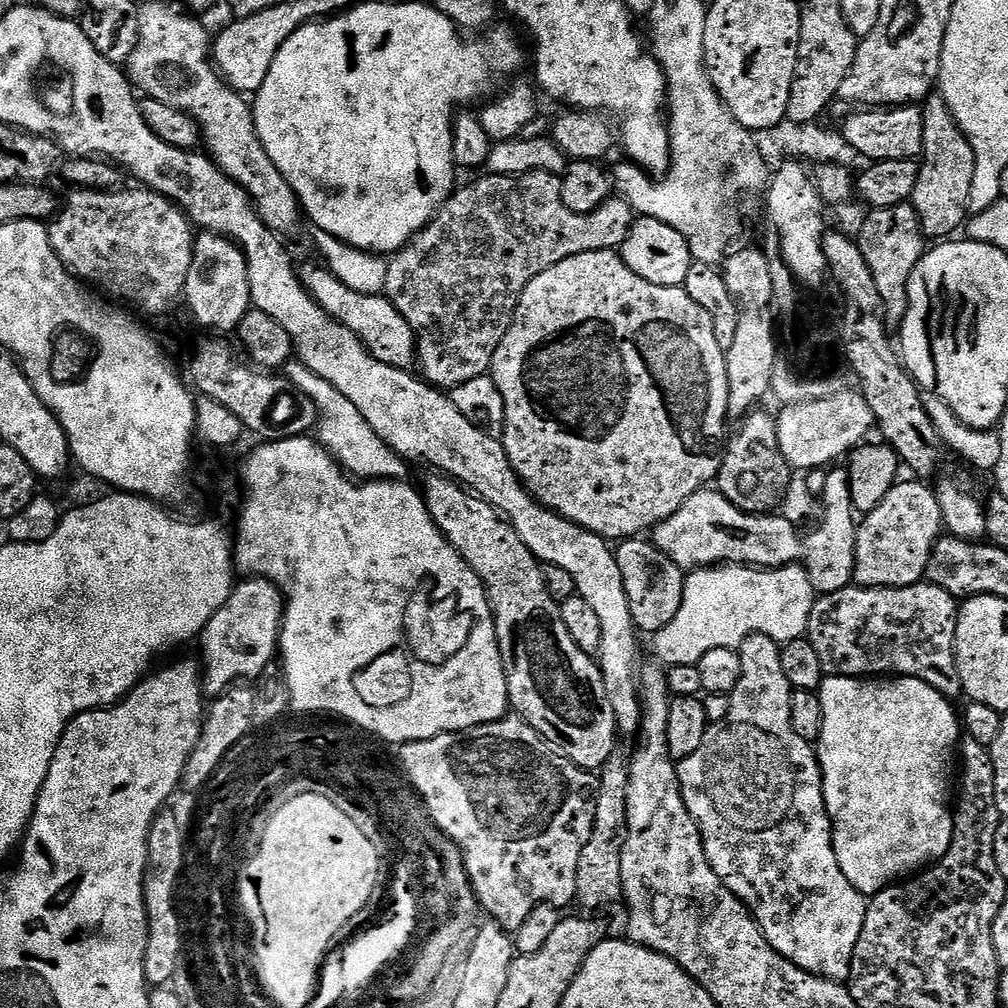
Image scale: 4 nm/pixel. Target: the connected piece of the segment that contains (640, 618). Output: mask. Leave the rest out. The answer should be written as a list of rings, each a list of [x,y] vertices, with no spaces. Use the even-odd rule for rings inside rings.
[[[648,538],[621,540],[615,545],[614,551],[618,570],[622,570],[622,586],[626,586],[633,625],[641,633],[655,634],[662,631],[667,624],[674,622],[674,614],[678,614],[678,606],[682,606],[685,569],[662,554],[662,550],[658,550],[658,546]]]

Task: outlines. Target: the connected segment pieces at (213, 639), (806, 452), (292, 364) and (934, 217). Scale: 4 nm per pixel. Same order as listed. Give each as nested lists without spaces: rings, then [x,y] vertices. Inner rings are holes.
[[[244,578],[233,587],[226,606],[222,606],[222,610],[218,610],[218,614],[214,614],[214,618],[210,618],[210,622],[198,637],[198,645],[200,644],[201,650],[204,651],[202,683],[205,693],[209,697],[218,697],[241,682],[255,681],[262,674],[262,670],[266,670],[266,666],[277,659],[280,625],[284,623],[285,603],[280,589],[268,580]]]
[[[855,387],[841,392],[829,391],[817,400],[801,400],[799,404],[785,404],[776,416],[778,446],[782,446],[782,458],[797,473],[807,474],[812,469],[827,469],[840,462],[853,450],[863,445],[876,428],[876,419],[870,410],[870,402]]]
[[[299,359],[289,360],[284,365],[282,372],[291,383],[293,380],[308,395],[307,399],[316,408],[318,429],[320,428],[319,443],[323,444],[324,449],[334,457],[337,464],[349,476],[359,478],[361,481],[404,480],[407,477],[409,465],[397,456],[386,442],[382,442],[382,438],[378,438],[378,434],[374,434],[374,430],[370,430],[366,418],[362,418],[362,414],[358,414],[354,402],[350,402],[350,398],[346,398],[346,394],[334,390],[334,386],[330,386],[330,382],[326,382],[326,378],[318,378],[318,374],[311,372],[300,363]]]
[[[932,94],[922,104],[922,150],[920,174],[914,203],[925,237],[948,238],[965,227],[969,219],[967,202],[975,176],[975,156],[966,134],[959,128],[950,106],[940,94]]]

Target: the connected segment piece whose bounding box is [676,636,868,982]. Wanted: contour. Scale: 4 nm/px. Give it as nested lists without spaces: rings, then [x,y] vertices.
[[[747,636],[738,649],[742,658],[742,678],[738,678],[738,686],[730,694],[730,714],[722,718],[722,722],[709,724],[706,734],[702,738],[702,746],[694,750],[690,758],[679,761],[676,765],[680,793],[686,802],[686,810],[694,818],[694,822],[700,831],[700,837],[704,843],[704,853],[720,881],[728,887],[732,893],[740,899],[752,917],[758,922],[760,929],[766,934],[766,938],[778,954],[782,954],[798,967],[808,972],[815,972],[817,976],[825,976],[828,980],[837,982],[847,981],[852,972],[852,959],[854,950],[858,946],[858,938],[862,934],[862,926],[866,922],[866,910],[868,900],[842,874],[838,866],[838,858],[834,854],[832,845],[832,823],[826,810],[824,801],[824,776],[820,773],[820,757],[813,745],[807,744],[798,734],[794,734],[794,726],[790,726],[790,698],[794,689],[790,682],[786,682],[786,674],[782,670],[782,658],[780,657],[780,645],[768,636]]]

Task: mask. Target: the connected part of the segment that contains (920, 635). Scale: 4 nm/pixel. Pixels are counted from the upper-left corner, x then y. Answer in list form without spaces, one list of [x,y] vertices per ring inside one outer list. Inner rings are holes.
[[[921,582],[914,586],[902,586],[901,588],[849,586],[837,592],[823,593],[817,599],[815,606],[810,610],[806,638],[810,642],[810,646],[814,646],[814,650],[818,653],[818,658],[822,662],[822,670],[829,676],[855,676],[857,678],[868,678],[873,674],[891,674],[893,677],[913,676],[930,686],[934,686],[934,690],[941,692],[946,699],[956,702],[961,699],[964,690],[958,674],[958,666],[956,665],[956,627],[958,626],[959,617],[960,610],[956,597],[950,595],[946,590],[942,590],[942,586],[934,586],[927,582]]]

